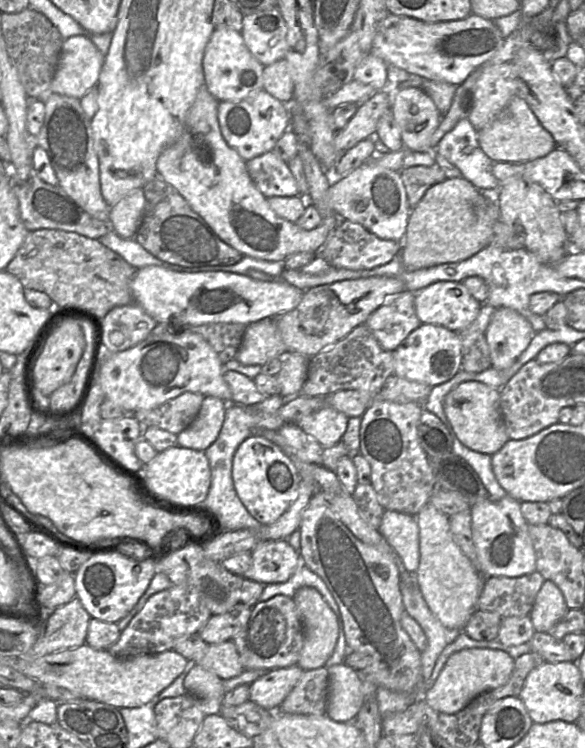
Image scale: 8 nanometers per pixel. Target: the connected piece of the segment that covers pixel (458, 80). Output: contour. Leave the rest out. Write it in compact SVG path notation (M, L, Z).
M389 13L377 30L371 53L415 76L459 86L475 69L489 62L504 40L493 20L475 13L461 20L436 23Z

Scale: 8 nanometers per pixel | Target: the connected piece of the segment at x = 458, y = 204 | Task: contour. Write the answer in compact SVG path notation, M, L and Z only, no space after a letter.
M463 177L445 179L429 188L418 205L410 211L399 254L404 269L415 271L470 258L490 244L493 226L498 219L500 219L499 204L493 204L486 200L471 182Z

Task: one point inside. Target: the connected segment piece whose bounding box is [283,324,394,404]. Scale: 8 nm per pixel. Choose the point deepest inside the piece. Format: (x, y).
(357, 362)

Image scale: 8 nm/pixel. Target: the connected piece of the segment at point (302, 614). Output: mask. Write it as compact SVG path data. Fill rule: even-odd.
M313 587L299 588L292 599L304 631L298 665L304 671L324 667L338 638L336 616Z

